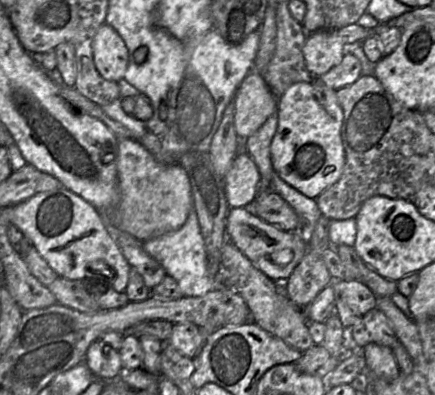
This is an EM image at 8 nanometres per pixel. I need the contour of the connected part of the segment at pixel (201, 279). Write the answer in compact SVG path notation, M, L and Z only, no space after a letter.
M192 197L192 209L189 212L189 215L188 215L188 218L187 218L186 222L184 223L184 225L181 228L179 228L178 230L175 230L175 231L165 233L163 235L151 238L149 240L146 240L142 244L143 244L143 249L145 250L145 252L147 254L149 254L151 257L153 257L154 259L156 259L163 266L163 268L166 271L166 274L170 275L170 276L172 276L173 278L176 279L183 296L185 296L185 297L202 296L202 295L206 294L207 292L209 292L211 290L214 290L214 289L219 287L219 279L216 280L215 278L211 277L208 273L207 252L206 252L206 249L205 249L205 242L204 242L204 238L202 236L201 228L200 228L200 225L199 225L199 221L198 221L198 215L196 213L196 210L193 207L193 197Z

